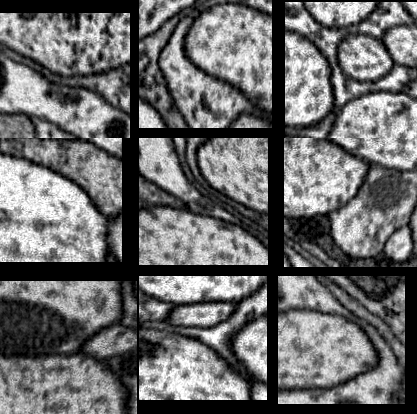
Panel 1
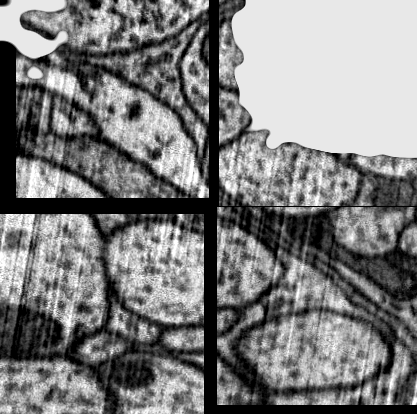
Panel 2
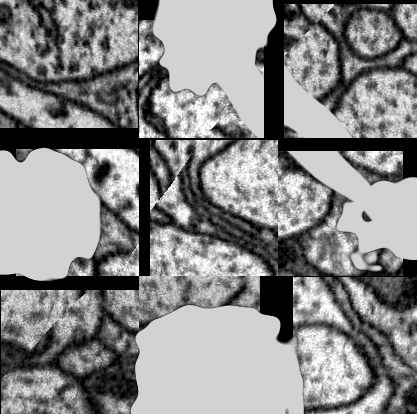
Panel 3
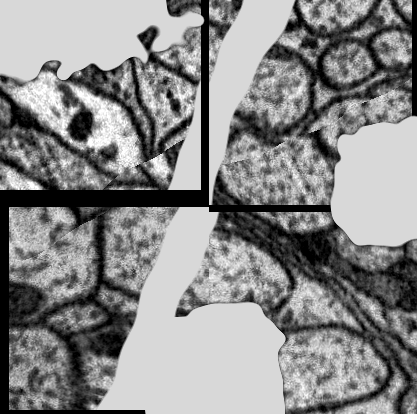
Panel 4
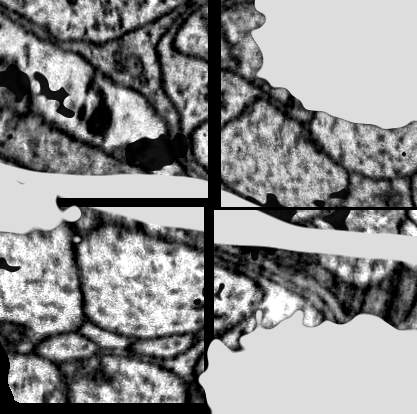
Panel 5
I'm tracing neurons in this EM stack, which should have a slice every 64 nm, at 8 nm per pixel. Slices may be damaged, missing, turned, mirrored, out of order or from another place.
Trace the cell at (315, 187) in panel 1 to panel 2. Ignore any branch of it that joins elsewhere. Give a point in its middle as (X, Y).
(287, 177)

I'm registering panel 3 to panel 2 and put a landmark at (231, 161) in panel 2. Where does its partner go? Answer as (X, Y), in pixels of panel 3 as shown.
(224, 171)

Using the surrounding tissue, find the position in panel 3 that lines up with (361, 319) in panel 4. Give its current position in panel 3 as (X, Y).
(346, 319)

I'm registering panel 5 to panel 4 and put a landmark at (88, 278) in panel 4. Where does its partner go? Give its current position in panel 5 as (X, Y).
(81, 314)

